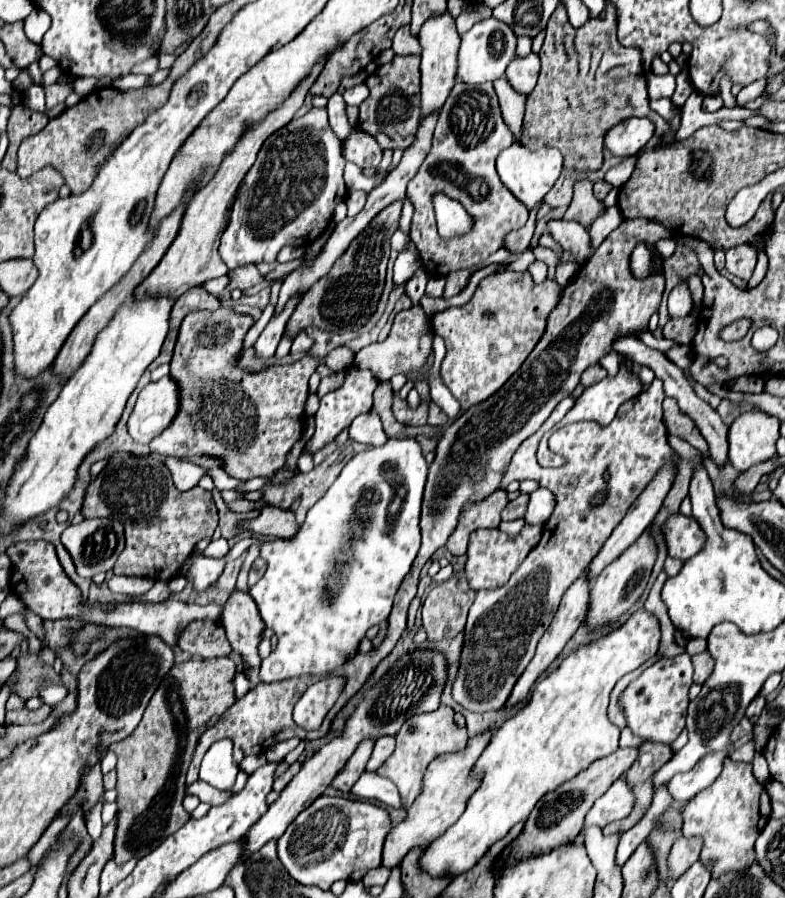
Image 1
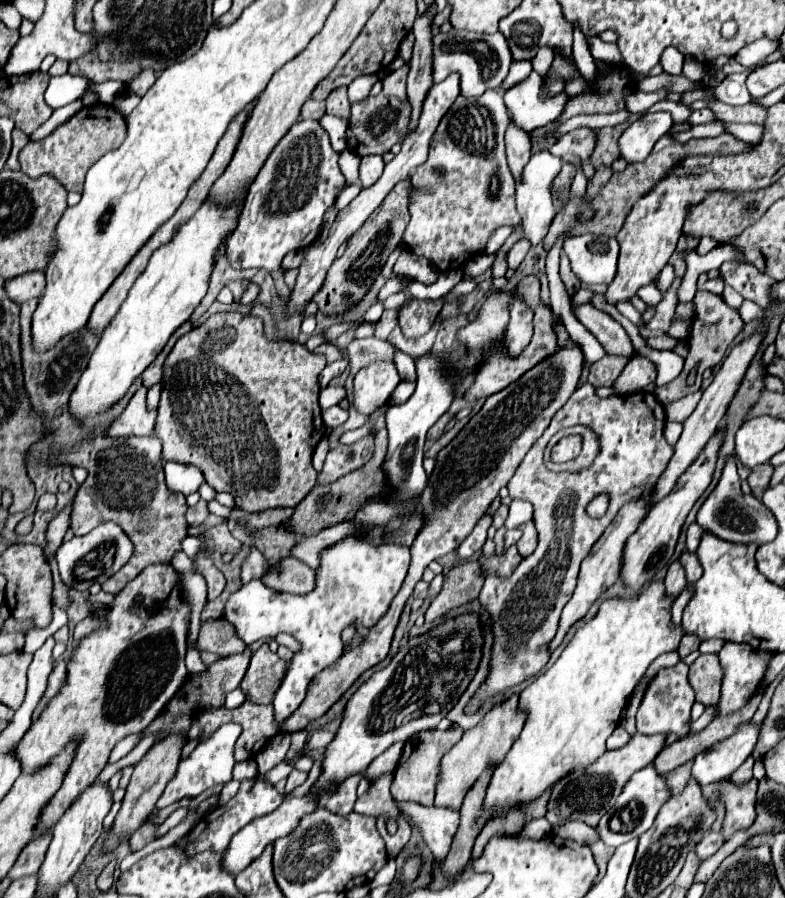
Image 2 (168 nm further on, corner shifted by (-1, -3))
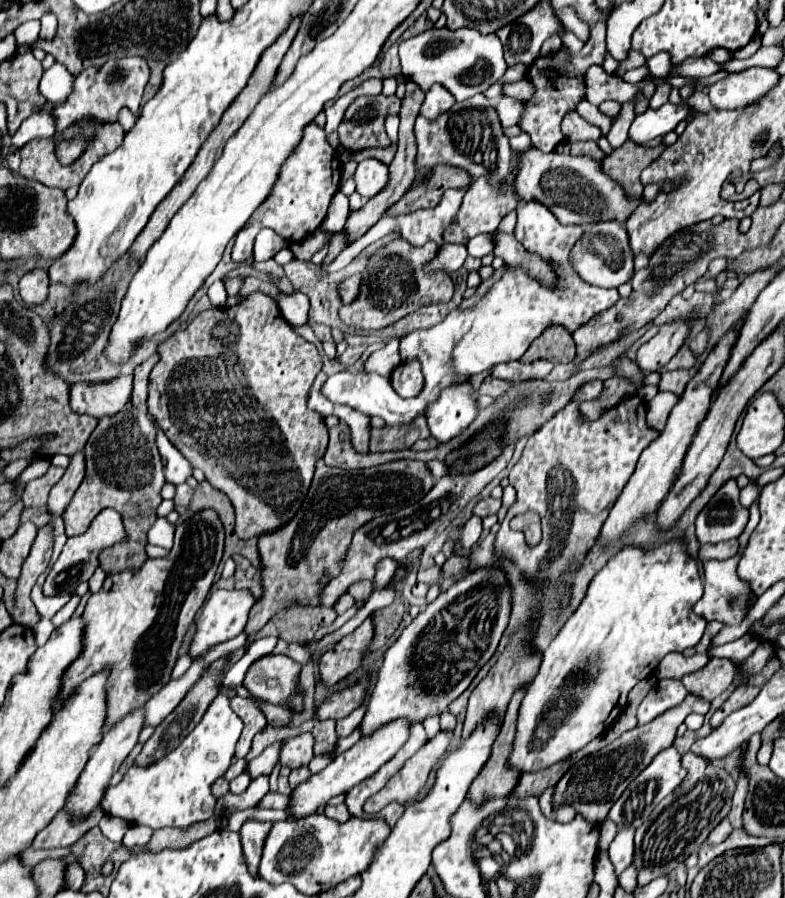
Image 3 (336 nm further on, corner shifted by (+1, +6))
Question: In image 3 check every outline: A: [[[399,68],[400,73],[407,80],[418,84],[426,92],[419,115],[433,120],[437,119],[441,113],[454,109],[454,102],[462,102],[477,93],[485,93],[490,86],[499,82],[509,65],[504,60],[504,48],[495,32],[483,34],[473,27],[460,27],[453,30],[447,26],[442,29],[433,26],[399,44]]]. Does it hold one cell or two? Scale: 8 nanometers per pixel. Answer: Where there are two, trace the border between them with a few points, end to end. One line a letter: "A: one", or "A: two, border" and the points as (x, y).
A: two, border (427, 92), (435, 83), (439, 82), (454, 97), (455, 101)

